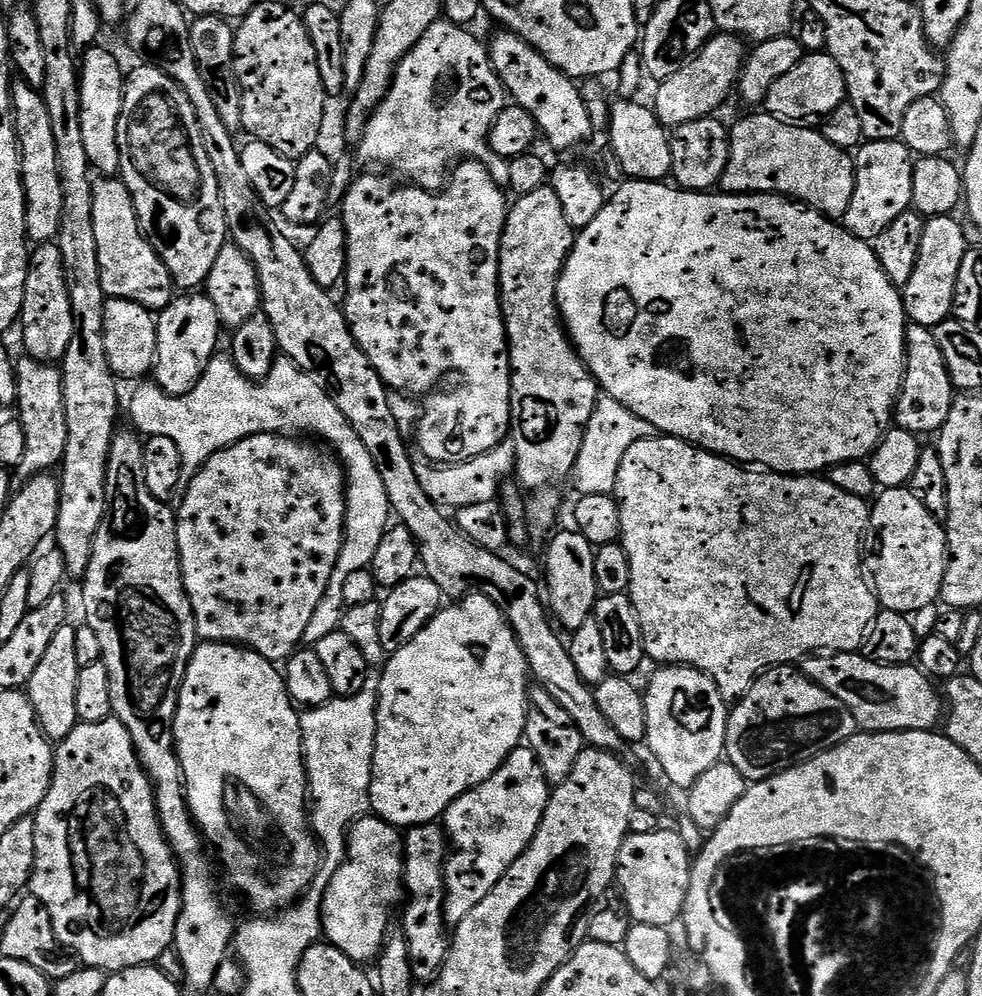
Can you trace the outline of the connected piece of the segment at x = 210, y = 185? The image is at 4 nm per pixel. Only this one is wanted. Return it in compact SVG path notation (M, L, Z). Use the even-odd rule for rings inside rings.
M155 66L140 67L144 68L136 68L133 72L129 71L126 76L122 114L118 118L118 154L120 155L118 176L130 190L130 194L134 198L136 213L140 219L140 229L144 231L144 237L152 243L154 250L160 255L160 260L170 270L173 285L180 290L196 290L199 289L196 288L199 284L201 287L207 281L210 270L214 270L214 262L218 259L222 246L229 243L230 240L226 214L224 213L222 198L218 190L218 178L214 174L214 166L210 166L210 158L206 154L206 146L202 146L202 130L198 126L198 118L194 114L194 106L190 102L190 98L186 98L186 94L178 86L178 82L174 82L174 78L167 76L162 69Z

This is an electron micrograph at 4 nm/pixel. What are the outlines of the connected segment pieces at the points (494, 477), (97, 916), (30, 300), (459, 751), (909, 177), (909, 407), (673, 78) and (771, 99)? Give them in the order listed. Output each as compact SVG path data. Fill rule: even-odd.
M507 443L498 445L494 452L464 460L460 464L434 464L419 454L413 455L412 461L414 474L418 474L418 482L422 482L422 490L426 490L428 497L445 510L459 510L466 506L478 506L478 502L496 500L500 483L514 472L514 452Z
M109 718L102 722L77 723L65 740L55 745L52 781L46 798L42 798L40 807L34 813L34 819L34 870L30 892L40 899L42 906L46 906L60 947L74 954L83 967L100 968L106 974L155 965L156 959L167 948L169 951L173 947L176 938L176 923L180 917L180 865L176 863L176 856L160 825L160 816L156 812L156 790L152 786L152 780L140 765L134 742L121 720Z
M59 243L41 244L31 249L18 332L19 328L24 339L23 351L38 362L56 364L63 361L66 350L70 350L70 338L74 338L74 314Z
M468 594L459 602L452 602L449 606L441 607L436 617L426 625L421 632L414 634L410 642L402 645L398 651L387 657L380 672L380 687L376 697L376 749L372 755L372 781L370 782L370 808L375 815L395 828L407 830L419 824L430 824L439 821L453 802L471 788L477 788L486 782L506 762L510 753L521 747L524 740L524 723L528 713L528 690L530 687L530 673L528 663L522 654L520 644L512 632L506 618L490 602L490 598L479 594Z
M870 140L855 149L856 177L854 194L850 206L842 217L844 229L854 234L859 240L871 240L898 214L912 208L912 191L914 190L914 153L904 145L903 140Z
M909 323L904 347L904 381L900 387L900 397L896 399L894 413L895 427L917 434L939 433L950 414L953 399L954 389L950 372L946 370L946 358L942 358L942 350L938 342L934 342L932 329Z
M731 34L713 35L695 56L685 62L677 72L670 74L670 78L659 81L657 88L660 89L656 92L654 111L660 123L671 130L686 122L719 113L724 99L731 92L733 95L737 87L745 59L746 44L741 37Z
M827 51L813 52L805 55L804 59L790 70L790 74L782 74L774 86L770 86L768 97L763 107L769 116L789 122L812 122L812 119L823 118L838 110L840 104L845 103L848 94L846 78L842 74L842 66L834 62Z

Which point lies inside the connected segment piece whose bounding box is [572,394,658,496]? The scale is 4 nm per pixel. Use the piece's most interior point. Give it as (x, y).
(612, 429)

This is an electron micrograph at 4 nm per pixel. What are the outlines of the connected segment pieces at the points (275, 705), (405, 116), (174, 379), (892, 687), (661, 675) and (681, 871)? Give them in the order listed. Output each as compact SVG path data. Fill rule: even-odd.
M197 643L180 687L180 700L176 704L171 731L176 756L180 760L184 795L188 797L188 809L192 812L192 819L195 820L201 837L207 841L213 853L216 851L220 855L220 864L224 867L229 882L248 899L249 906L256 914L276 914L285 908L291 908L308 891L322 863L320 845L310 827L308 768L304 764L304 731L300 728L300 718L301 713L294 707L284 688L281 669L273 661L238 644Z
M441 18L401 58L392 80L392 89L376 107L375 114L368 120L364 135L358 141L360 160L364 164L380 163L384 167L381 169L391 170L397 177L415 187L425 188L428 192L439 192L446 183L446 177L453 171L452 156L456 156L455 158L477 160L486 166L486 170L490 170L494 182L507 186L510 182L508 161L494 154L488 144L494 118L498 118L505 106L506 89L494 70L485 41L483 44L465 25L451 24L449 20Z
M180 294L155 319L157 352L154 383L171 396L190 394L208 369L208 363L217 355L216 343L222 333L218 310L214 310L214 302L210 302L207 294Z
M859 651L854 652L838 652L835 654L813 654L803 661L802 671L809 680L813 680L818 686L822 686L822 690L826 690L830 694L834 694L838 698L838 702L842 702L850 710L850 714L854 714L857 725L866 732L931 732L937 727L936 723L942 720L942 696L936 693L937 685L933 683L930 677L921 672L919 667L912 664L879 664L873 660L869 660L867 656Z
M660 666L643 689L646 706L646 741L666 772L667 783L672 788L691 788L710 766L721 763L725 755L726 734L728 733L729 705L722 698L718 686L706 673L687 666Z
M657 830L650 834L630 834L624 839L622 848L618 850L615 883L618 888L620 884L620 892L624 895L625 906L623 905L623 907L635 923L671 929L672 923L676 924L681 919L691 878L692 862L688 847L682 842L679 831L664 831Z

